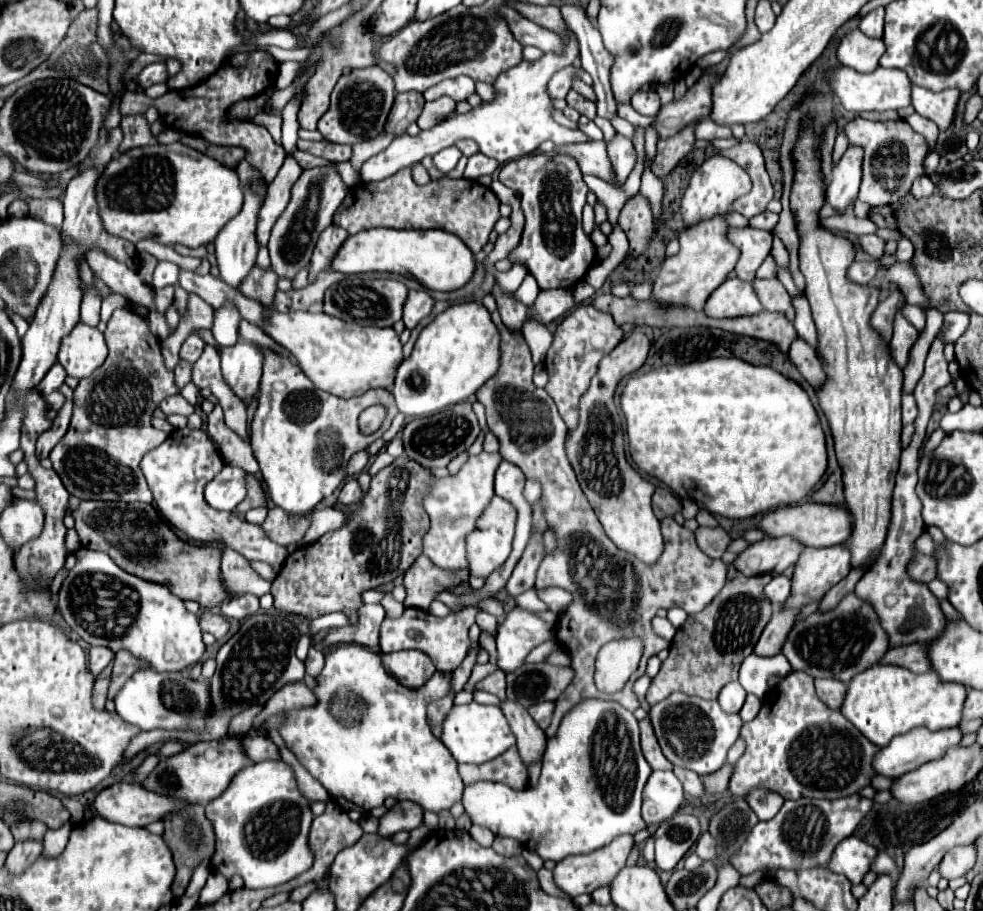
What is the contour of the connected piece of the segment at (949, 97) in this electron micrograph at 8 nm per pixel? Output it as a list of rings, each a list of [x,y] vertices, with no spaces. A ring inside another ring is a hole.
[[[913,86],[913,94],[911,94],[911,104],[915,112],[919,112],[925,118],[931,118],[939,126],[939,130],[949,128],[957,100],[959,100],[957,88],[947,88],[943,92],[931,92],[923,86]]]

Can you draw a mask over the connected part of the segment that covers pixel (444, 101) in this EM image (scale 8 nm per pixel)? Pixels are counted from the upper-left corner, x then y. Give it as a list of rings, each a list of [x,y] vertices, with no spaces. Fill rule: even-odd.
[[[441,96],[423,106],[421,116],[417,118],[417,126],[421,130],[433,128],[433,126],[437,126],[437,122],[443,122],[453,112],[455,112],[455,100],[449,100],[449,96]]]

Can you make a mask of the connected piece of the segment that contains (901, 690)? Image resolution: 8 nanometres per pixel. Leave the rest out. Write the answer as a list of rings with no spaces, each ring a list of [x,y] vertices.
[[[875,664],[849,682],[839,710],[867,740],[881,748],[887,746],[893,736],[907,734],[919,726],[929,730],[959,726],[965,694],[965,686],[941,682],[935,672],[913,674],[899,666]]]

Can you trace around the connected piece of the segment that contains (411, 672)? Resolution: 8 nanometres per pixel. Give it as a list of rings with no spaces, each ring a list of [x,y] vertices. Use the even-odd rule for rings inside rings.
[[[401,650],[391,654],[381,654],[385,668],[405,686],[419,688],[435,672],[435,664],[425,652],[419,650]]]

